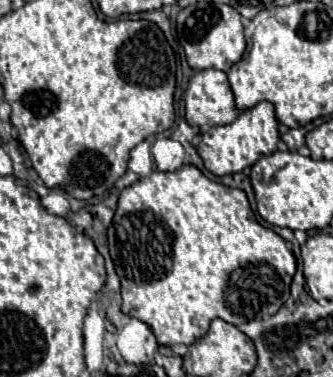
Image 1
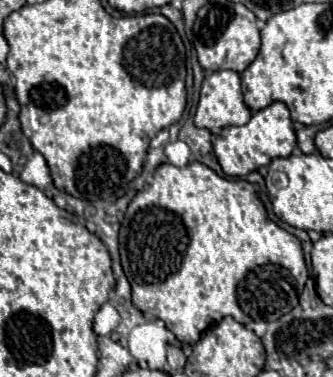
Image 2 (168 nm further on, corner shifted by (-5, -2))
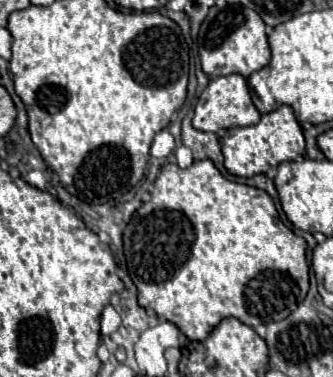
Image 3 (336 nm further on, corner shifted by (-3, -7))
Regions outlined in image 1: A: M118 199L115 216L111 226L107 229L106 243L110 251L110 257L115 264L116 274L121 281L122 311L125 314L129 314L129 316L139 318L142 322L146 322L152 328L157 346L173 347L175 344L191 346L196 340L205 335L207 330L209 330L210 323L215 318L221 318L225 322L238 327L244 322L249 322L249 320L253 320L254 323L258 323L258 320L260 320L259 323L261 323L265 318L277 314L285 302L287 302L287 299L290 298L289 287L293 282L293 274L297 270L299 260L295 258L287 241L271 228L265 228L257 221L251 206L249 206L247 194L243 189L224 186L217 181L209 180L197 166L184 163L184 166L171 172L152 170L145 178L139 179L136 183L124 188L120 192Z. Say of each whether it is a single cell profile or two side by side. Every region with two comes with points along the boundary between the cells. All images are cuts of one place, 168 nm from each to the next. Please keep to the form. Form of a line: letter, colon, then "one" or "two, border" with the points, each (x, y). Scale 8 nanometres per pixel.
A: one

